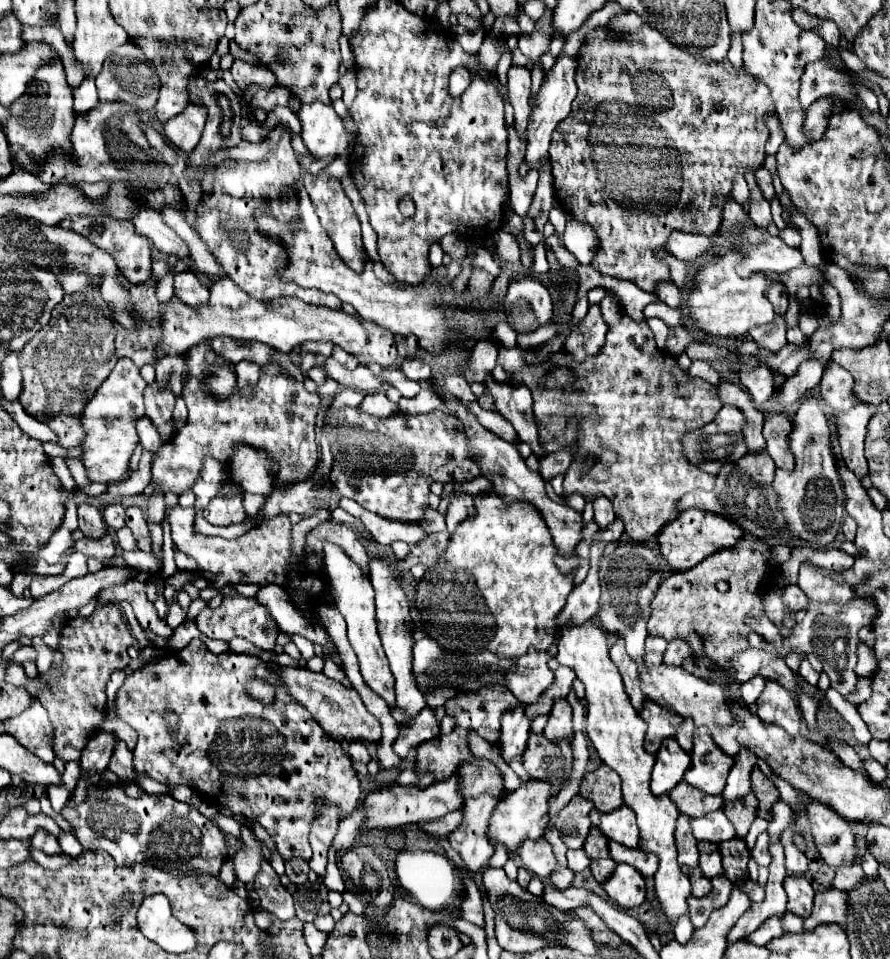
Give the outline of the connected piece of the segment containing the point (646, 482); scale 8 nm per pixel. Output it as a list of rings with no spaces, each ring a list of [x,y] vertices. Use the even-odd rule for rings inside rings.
[[[606,291],[606,297],[600,301],[600,311],[604,323],[608,323],[608,335],[604,347],[596,355],[564,365],[564,349],[556,353],[540,353],[538,347],[514,345],[512,349],[506,349],[500,345],[498,365],[510,375],[510,383],[524,383],[532,391],[534,419],[540,425],[540,441],[544,443],[544,449],[552,451],[550,445],[554,445],[554,449],[564,447],[574,453],[574,461],[564,473],[564,493],[580,493],[586,501],[592,501],[598,495],[608,497],[614,505],[616,517],[624,523],[624,535],[632,541],[648,541],[680,513],[678,501],[685,493],[694,488],[714,488],[716,477],[690,463],[680,451],[680,445],[686,433],[704,427],[716,417],[722,409],[722,401],[716,385],[690,377],[688,371],[678,367],[677,359],[659,350],[648,323],[634,321],[614,301],[610,291]],[[526,353],[538,355],[540,361],[528,365]]]

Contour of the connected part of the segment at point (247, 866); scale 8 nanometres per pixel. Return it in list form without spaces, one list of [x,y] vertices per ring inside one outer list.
[[[242,827],[240,841],[242,841],[240,849],[232,855],[236,865],[236,879],[242,883],[252,883],[256,871],[260,869],[260,859],[264,859],[262,845],[248,827]]]

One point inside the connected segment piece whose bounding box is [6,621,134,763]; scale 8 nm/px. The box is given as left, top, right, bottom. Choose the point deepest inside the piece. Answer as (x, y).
(76, 700)

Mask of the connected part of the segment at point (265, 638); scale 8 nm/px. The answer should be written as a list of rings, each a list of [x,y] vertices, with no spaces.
[[[242,595],[238,597],[224,597],[224,603],[218,609],[204,608],[197,616],[196,623],[201,633],[212,639],[230,641],[234,637],[245,638],[256,647],[272,651],[276,645],[278,629],[268,611],[256,601],[256,599],[246,599]]]

